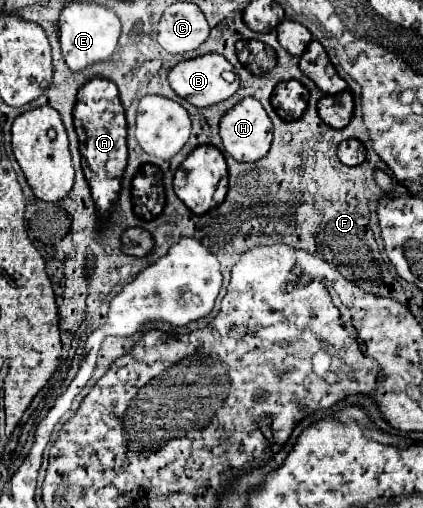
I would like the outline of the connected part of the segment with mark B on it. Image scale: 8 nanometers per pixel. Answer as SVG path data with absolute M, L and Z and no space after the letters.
M208 53L196 59L188 59L178 63L176 67L172 67L168 79L170 79L170 87L188 103L196 105L196 107L208 107L208 105L216 105L222 99L230 99L238 89L240 89L240 79L236 77L234 83L228 83L222 73L224 71L234 71L234 67L226 61L226 57L216 55L216 53Z

